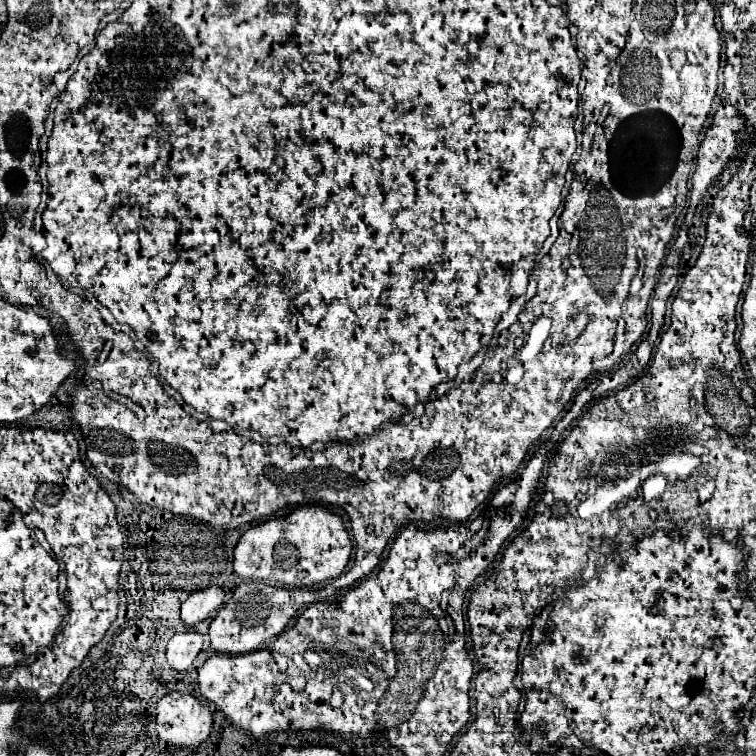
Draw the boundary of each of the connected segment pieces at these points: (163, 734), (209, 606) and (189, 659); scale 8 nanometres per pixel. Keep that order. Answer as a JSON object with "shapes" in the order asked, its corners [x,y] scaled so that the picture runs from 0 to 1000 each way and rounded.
{"shapes":[[[[229,914],[214,922],[204,951],[212,980],[228,985],[265,985],[280,967],[278,938],[250,917]]],[[[288,774],[272,776],[262,784],[254,784],[243,798],[241,798],[241,821],[249,829],[257,829],[259,824],[275,819],[283,808],[288,808],[296,798],[296,779]]],[[[243,835],[243,837],[233,837],[222,848],[220,870],[228,885],[249,886],[265,861],[267,861],[267,840],[262,835]]]]}

